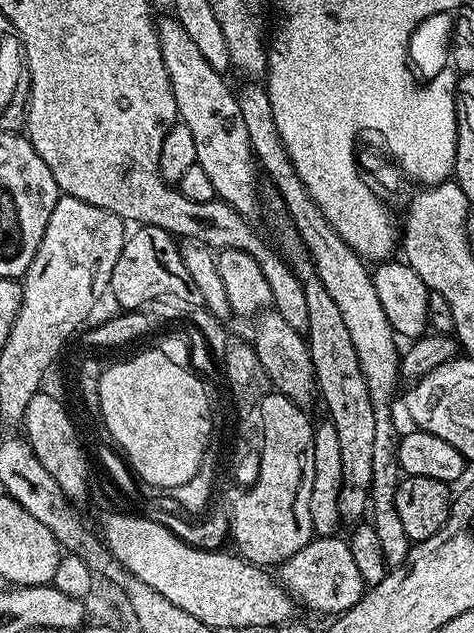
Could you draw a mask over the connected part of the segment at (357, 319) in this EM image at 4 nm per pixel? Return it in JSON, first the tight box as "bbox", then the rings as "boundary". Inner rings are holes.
{"bbox":[238,83,411,568],"boundary":[[[247,83],[243,90],[238,90],[241,115],[245,115],[245,131],[249,131],[251,151],[257,158],[257,165],[265,174],[266,180],[279,190],[281,199],[287,208],[287,214],[297,227],[297,235],[311,252],[311,260],[315,262],[315,270],[325,283],[325,291],[329,291],[329,299],[337,303],[341,315],[345,319],[345,328],[353,338],[353,347],[359,358],[361,373],[369,389],[371,405],[373,405],[375,434],[372,460],[372,483],[370,490],[371,524],[377,531],[381,542],[382,554],[385,555],[388,568],[399,568],[408,557],[411,542],[401,524],[401,517],[396,509],[396,487],[399,486],[402,469],[400,467],[399,447],[402,437],[393,417],[391,403],[399,384],[400,350],[396,349],[397,334],[391,328],[389,319],[385,319],[385,311],[381,307],[381,299],[377,299],[377,287],[373,287],[372,270],[364,261],[333,231],[333,223],[325,219],[325,211],[309,195],[305,183],[301,183],[301,175],[297,175],[297,167],[293,167],[293,159],[289,159],[289,151],[285,151],[285,143],[281,143],[281,131],[277,131],[277,123],[273,123],[273,105],[269,103],[266,88],[259,83]]]}

